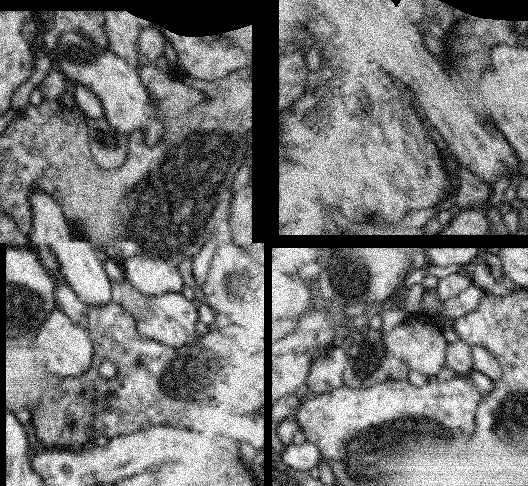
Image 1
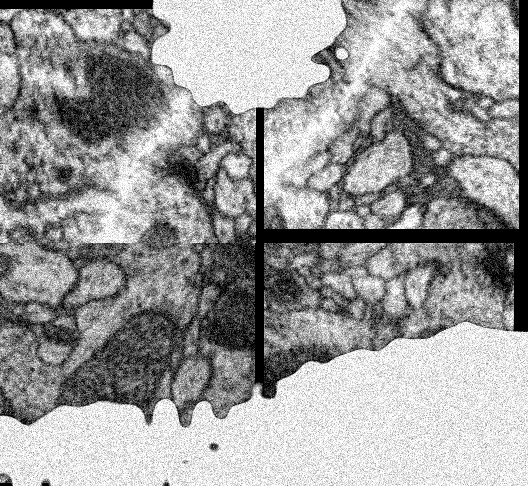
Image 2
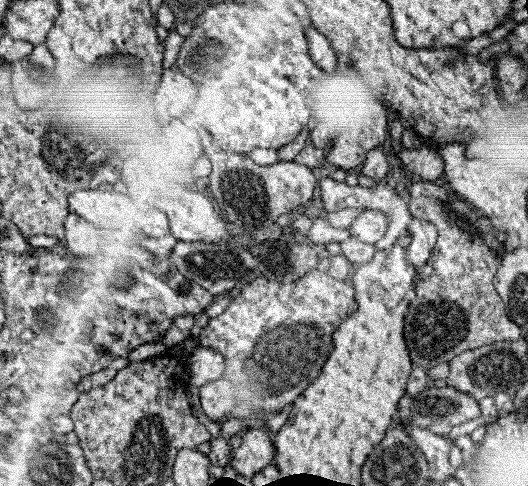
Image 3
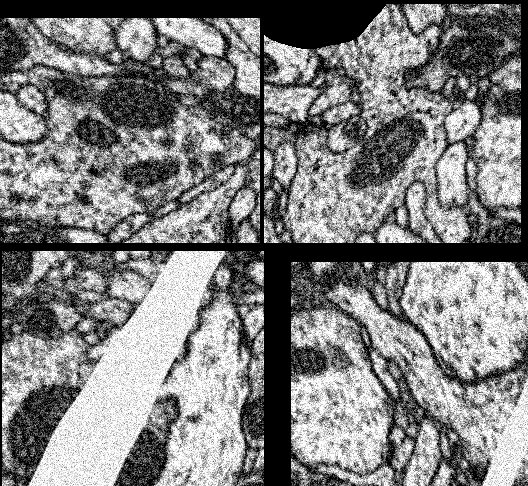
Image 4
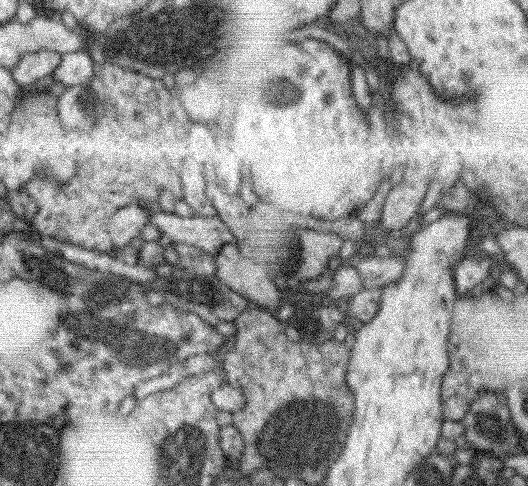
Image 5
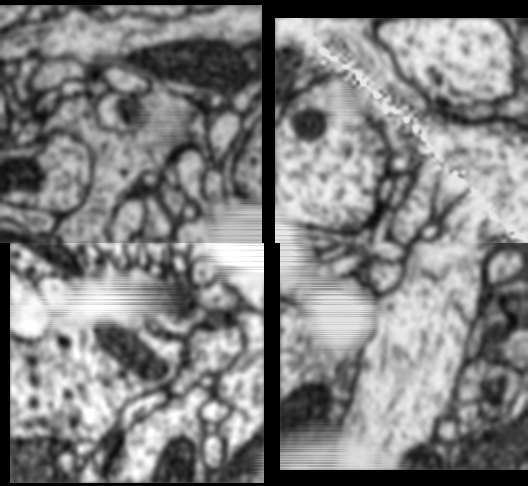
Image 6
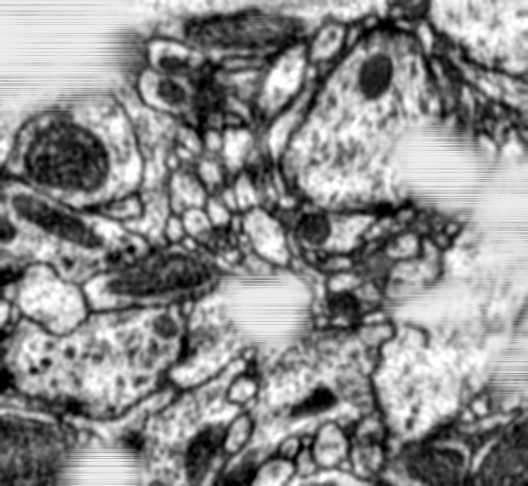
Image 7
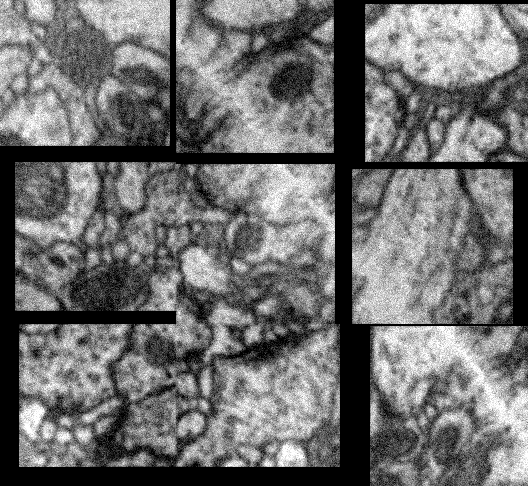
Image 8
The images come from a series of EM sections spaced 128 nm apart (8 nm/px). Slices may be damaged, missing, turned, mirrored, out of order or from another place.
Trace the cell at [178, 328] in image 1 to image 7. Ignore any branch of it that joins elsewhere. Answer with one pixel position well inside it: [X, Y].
[186, 191]

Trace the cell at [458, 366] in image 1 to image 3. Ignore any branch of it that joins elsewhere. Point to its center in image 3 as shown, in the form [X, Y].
[357, 253]

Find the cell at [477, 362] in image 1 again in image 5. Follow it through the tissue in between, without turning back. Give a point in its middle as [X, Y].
[470, 273]

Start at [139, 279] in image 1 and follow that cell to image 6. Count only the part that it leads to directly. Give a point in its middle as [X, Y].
[202, 242]

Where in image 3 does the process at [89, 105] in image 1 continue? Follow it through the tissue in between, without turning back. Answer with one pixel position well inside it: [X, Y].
[11, 51]

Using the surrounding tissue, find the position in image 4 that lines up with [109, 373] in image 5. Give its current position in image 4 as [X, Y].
[127, 187]

